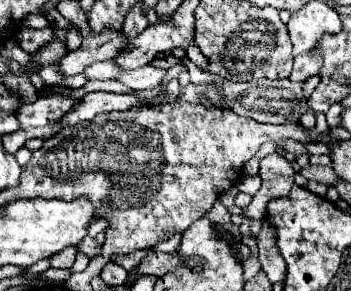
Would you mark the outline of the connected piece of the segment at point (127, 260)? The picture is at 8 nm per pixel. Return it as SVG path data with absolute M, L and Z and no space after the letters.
M146 249L146 251L136 251L136 253L114 254L110 257L110 261L114 261L116 265L120 265L120 267L124 267L124 269L128 271L128 269L134 269L136 263L138 263L144 255L148 255L148 253L150 253L150 249Z

